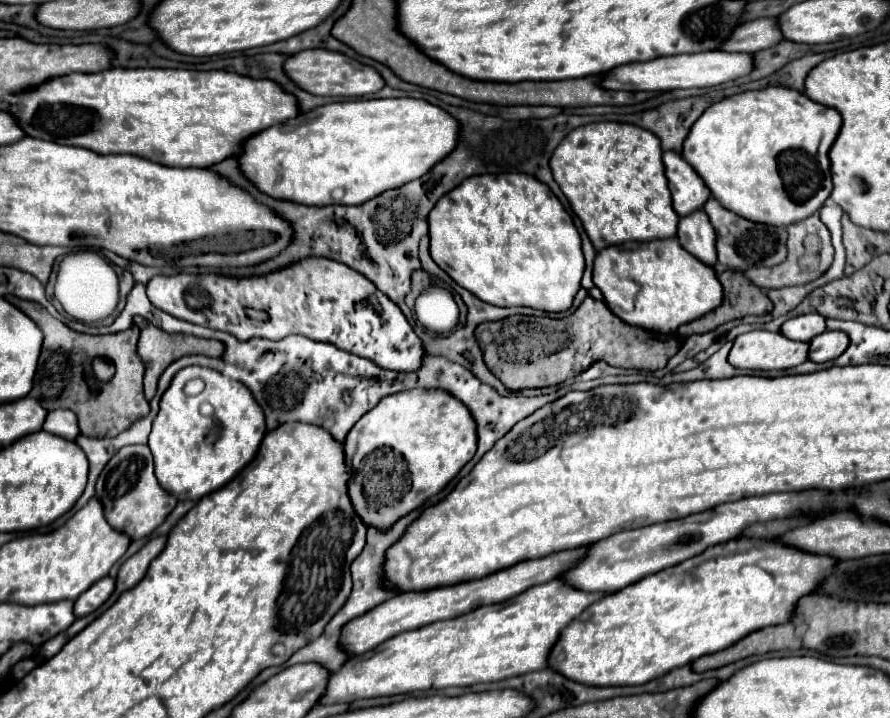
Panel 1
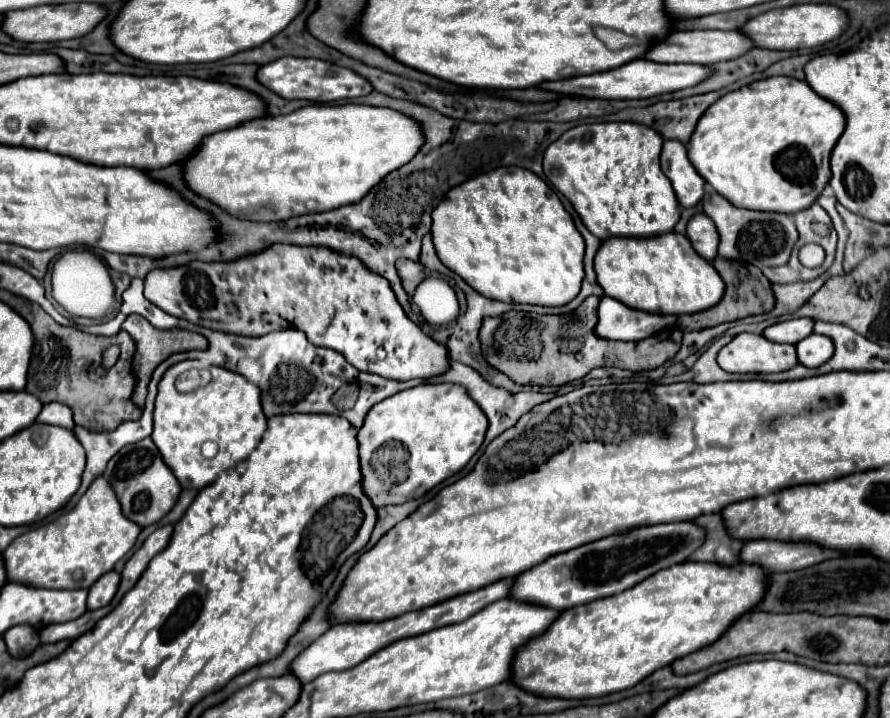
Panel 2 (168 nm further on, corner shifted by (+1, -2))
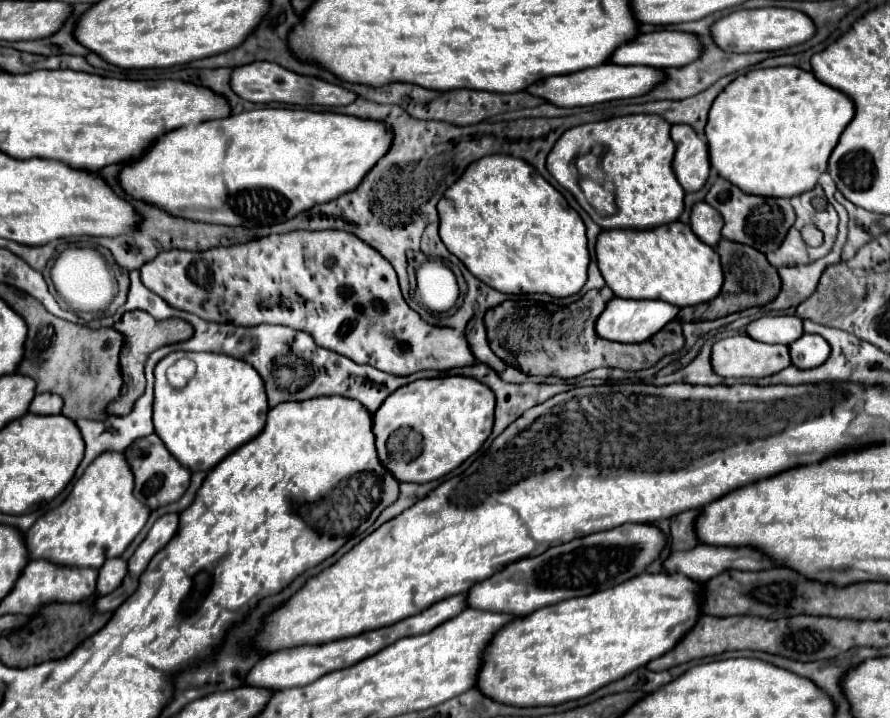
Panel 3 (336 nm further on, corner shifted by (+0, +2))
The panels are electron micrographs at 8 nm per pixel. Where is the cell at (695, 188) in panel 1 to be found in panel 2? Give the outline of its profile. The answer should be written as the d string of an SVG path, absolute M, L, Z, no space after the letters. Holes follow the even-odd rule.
M664 142L662 170L670 178L678 204L682 208L694 208L702 200L704 180L688 160L688 152L682 142Z

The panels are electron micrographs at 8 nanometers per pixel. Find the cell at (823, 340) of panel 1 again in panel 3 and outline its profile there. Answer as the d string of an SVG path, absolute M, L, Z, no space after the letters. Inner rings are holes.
M803 334L799 340L789 344L791 362L801 370L821 366L827 360L829 352L831 352L831 348L825 342L825 338L815 336L815 334Z

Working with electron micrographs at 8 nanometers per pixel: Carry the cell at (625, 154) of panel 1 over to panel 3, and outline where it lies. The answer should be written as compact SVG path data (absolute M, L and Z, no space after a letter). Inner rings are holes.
M631 114L569 128L547 156L547 170L603 228L657 228L679 220L685 190L673 172L671 124L655 114Z

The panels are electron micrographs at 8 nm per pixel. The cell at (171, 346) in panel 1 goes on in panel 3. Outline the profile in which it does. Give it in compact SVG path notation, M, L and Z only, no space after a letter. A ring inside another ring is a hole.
M135 310L135 312L125 312L123 318L119 322L113 324L113 328L117 332L123 334L123 348L119 354L119 366L121 366L121 376L123 376L123 388L121 394L107 406L107 414L109 416L125 416L131 412L135 400L143 394L145 390L145 374L143 374L143 366L147 356L167 344L175 344L175 342L183 342L189 340L193 336L193 326L181 318L169 318L169 320L155 320L151 314Z

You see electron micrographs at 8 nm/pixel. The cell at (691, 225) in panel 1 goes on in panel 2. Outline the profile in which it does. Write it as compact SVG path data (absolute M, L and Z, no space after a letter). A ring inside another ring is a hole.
M696 214L686 226L686 236L692 242L692 248L708 262L714 262L718 256L718 232L714 222L706 214Z

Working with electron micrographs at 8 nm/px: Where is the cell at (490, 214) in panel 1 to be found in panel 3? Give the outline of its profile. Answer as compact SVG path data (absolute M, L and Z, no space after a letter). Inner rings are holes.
M495 154L485 156L465 168L457 182L453 182L441 202L439 212L439 234L449 252L453 252L467 270L507 294L551 294L565 298L577 294L587 282L589 250L585 224L581 216L567 204L563 194L555 190L531 164L515 156Z

